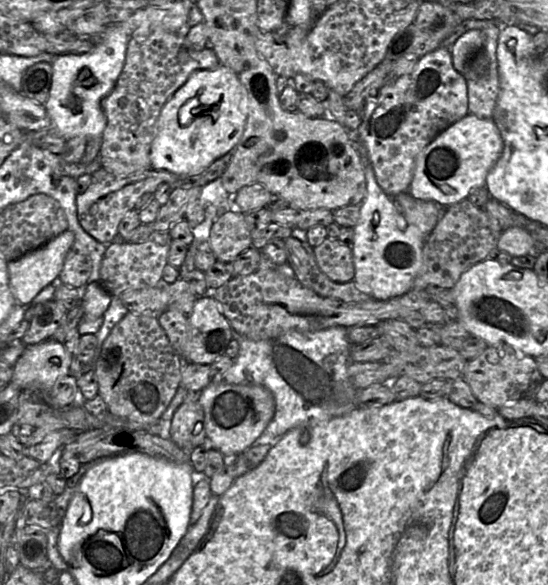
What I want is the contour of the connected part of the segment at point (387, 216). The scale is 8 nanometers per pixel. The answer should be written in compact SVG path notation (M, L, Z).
M357 131L350 132L352 146L364 167L366 195L360 205L360 215L354 228L352 243L355 267L354 282L357 288L378 301L401 296L413 286L423 264L424 235L408 224L398 211L393 199L379 186L368 158L366 148L360 142Z

